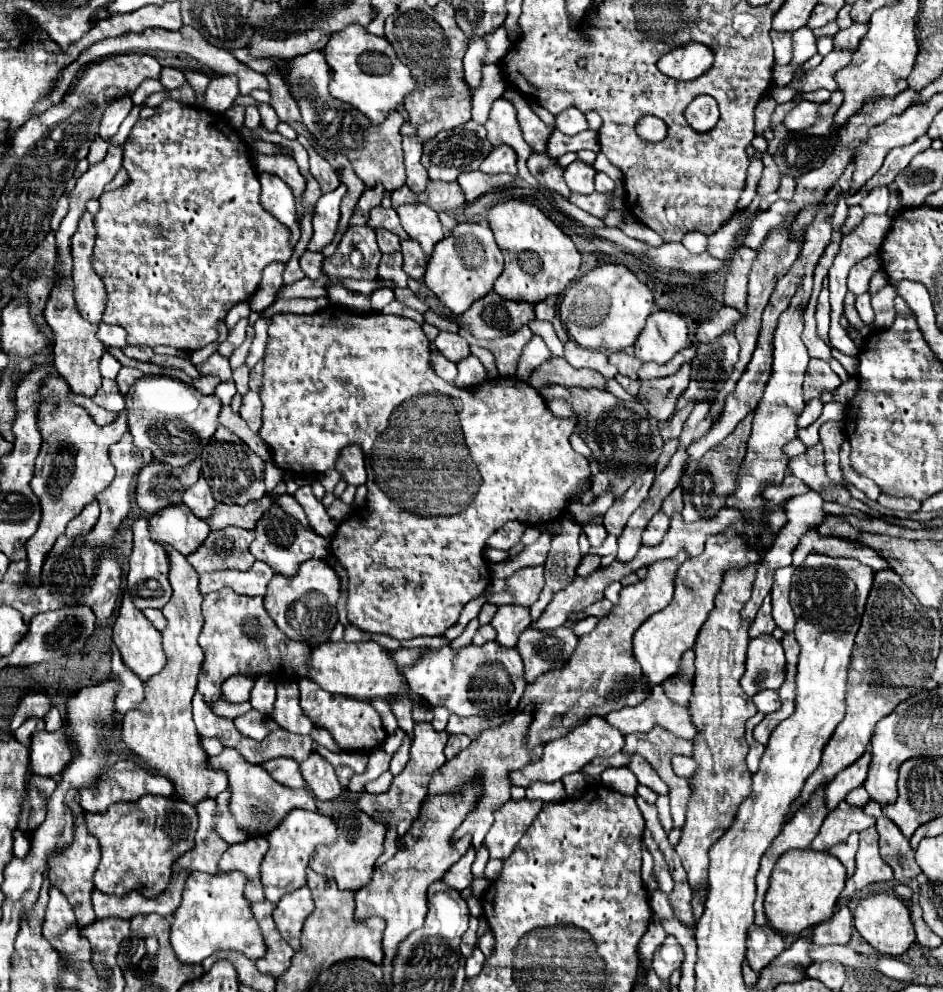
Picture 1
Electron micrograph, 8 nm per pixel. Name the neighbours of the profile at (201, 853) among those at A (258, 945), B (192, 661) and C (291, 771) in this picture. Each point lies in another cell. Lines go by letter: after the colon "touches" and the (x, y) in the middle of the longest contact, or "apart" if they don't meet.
A: touches (204, 871)
B: touches (204, 800)
C: apart

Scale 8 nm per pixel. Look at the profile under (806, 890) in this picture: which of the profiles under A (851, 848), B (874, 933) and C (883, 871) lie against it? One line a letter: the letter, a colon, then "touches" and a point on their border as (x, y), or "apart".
A: touches (840, 861)
B: apart
C: touches (844, 886)

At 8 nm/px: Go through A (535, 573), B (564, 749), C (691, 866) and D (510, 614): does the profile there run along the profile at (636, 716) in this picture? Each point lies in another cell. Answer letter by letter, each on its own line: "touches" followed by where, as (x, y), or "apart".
A: apart
B: touches (614, 726)
C: touches (693, 722)
D: apart

